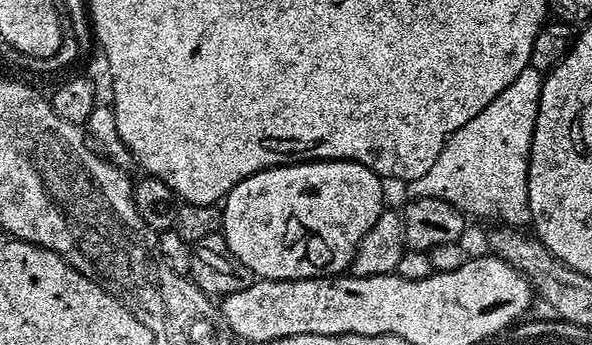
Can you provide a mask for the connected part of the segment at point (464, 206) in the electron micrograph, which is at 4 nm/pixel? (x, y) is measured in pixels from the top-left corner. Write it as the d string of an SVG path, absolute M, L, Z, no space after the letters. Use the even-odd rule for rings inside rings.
M528 66L519 73L491 105L483 109L479 117L467 121L443 145L443 153L435 157L435 165L423 173L423 177L408 180L409 195L415 199L435 197L458 207L466 216L498 215L506 219L508 226L520 228L530 222L529 200L529 150L535 129L537 102L541 92L537 90L537 79L543 75L539 69Z

